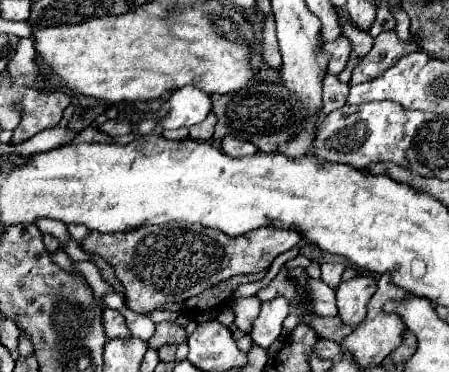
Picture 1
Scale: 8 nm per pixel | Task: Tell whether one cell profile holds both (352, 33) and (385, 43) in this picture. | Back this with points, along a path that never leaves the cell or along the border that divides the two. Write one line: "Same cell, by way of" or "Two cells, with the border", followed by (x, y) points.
Two cells, with the border (349, 83), (356, 64), (372, 49), (374, 39)

